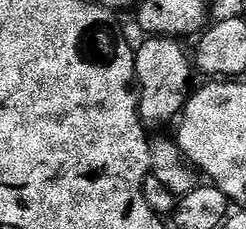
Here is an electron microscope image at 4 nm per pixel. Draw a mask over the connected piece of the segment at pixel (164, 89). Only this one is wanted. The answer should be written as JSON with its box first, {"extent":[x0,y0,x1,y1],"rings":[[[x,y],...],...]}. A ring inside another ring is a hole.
{"extent":[135,35,194,127],"rings":[[[152,35],[144,40],[148,41],[135,46],[135,86],[140,95],[140,117],[148,127],[168,124],[171,126],[183,113],[184,105],[188,102],[190,90],[193,88],[194,61],[189,50],[187,53],[177,38]]]}

